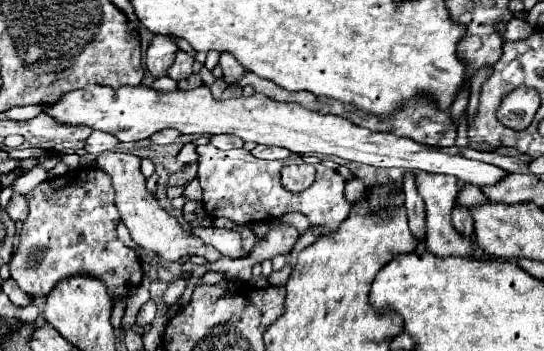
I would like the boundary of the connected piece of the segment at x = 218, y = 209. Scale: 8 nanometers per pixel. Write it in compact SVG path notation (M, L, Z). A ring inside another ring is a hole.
M209 144L197 146L197 154L199 154L197 176L203 188L203 208L209 216L229 218L235 224L251 224L251 222L269 222L287 212L301 212L309 218L311 226L321 226L331 232L335 232L339 224L349 216L351 202L347 202L343 196L345 180L335 170L329 170L323 164L317 166L317 178L307 190L289 192L281 184L281 168L299 162L295 154L285 160L259 160L245 148L221 152Z

